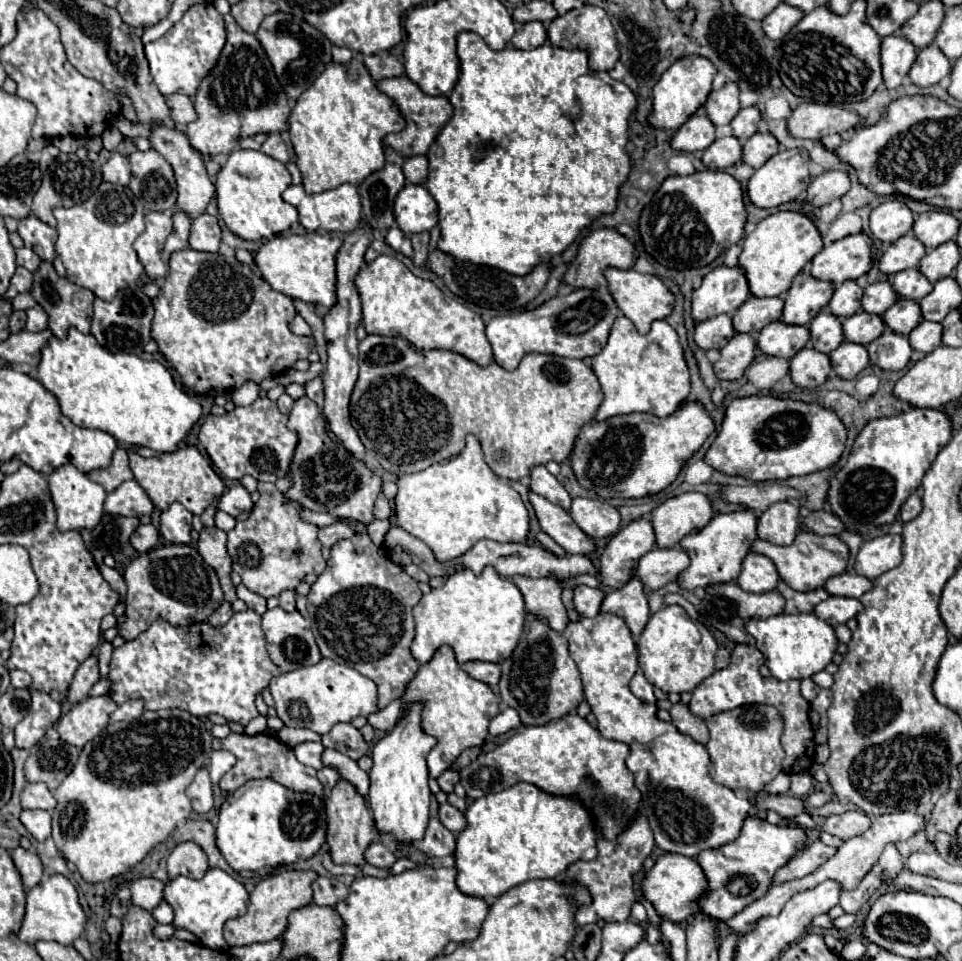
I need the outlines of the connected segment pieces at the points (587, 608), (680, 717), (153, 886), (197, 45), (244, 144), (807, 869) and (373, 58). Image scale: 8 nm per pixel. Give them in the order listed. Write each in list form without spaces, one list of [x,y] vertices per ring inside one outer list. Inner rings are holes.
[[[577,586],[573,590],[573,606],[579,616],[593,618],[599,614],[599,606],[603,602],[603,592],[599,588],[589,588],[589,586]]]
[[[681,702],[673,704],[671,710],[669,710],[669,714],[671,714],[671,722],[677,726],[677,730],[681,734],[691,736],[699,744],[707,744],[709,742],[709,730],[707,730],[705,722],[701,718],[693,716],[689,712],[687,704],[681,704]]]
[[[139,878],[131,884],[133,904],[145,910],[153,910],[159,902],[163,902],[163,888],[165,884],[157,878]]]
[[[201,2],[191,6],[185,16],[159,40],[145,44],[145,56],[151,66],[153,82],[157,84],[163,96],[185,94],[195,96],[199,82],[209,74],[217,64],[219,52],[225,46],[225,24],[221,14],[213,8],[211,2]]]
[[[255,134],[255,136],[249,136],[249,138],[241,138],[239,140],[239,146],[241,148],[251,148],[251,150],[259,150],[261,144],[265,142],[267,134]]]
[[[815,840],[813,844],[809,844],[801,852],[797,852],[781,870],[777,870],[771,884],[777,886],[777,884],[785,884],[789,880],[803,878],[803,876],[811,874],[813,870],[817,870],[817,866],[827,862],[835,852],[837,852],[837,848],[831,848],[831,846],[823,844],[821,840]]]
[[[379,52],[379,54],[365,56],[365,66],[367,66],[367,70],[369,70],[369,74],[375,82],[379,82],[383,78],[393,78],[393,76],[403,76],[405,74],[403,64],[389,52]]]

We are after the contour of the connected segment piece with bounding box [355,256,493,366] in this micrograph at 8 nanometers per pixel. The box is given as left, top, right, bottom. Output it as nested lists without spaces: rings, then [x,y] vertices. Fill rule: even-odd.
[[[379,256],[371,264],[365,264],[355,276],[355,286],[361,296],[361,324],[367,334],[399,336],[409,340],[417,350],[451,350],[479,366],[493,362],[493,352],[485,338],[485,324],[481,316],[445,296],[433,282],[411,274],[397,258]]]

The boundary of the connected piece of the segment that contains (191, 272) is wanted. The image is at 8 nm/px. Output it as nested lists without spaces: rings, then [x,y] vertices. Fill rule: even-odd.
[[[191,248],[179,250],[169,258],[169,276],[163,280],[159,296],[153,300],[155,318],[151,338],[169,366],[179,374],[181,384],[197,394],[233,392],[245,382],[261,382],[269,376],[279,376],[297,360],[307,358],[315,350],[313,336],[297,336],[291,332],[291,320],[297,314],[293,300],[275,292],[259,274],[235,256],[197,252]]]

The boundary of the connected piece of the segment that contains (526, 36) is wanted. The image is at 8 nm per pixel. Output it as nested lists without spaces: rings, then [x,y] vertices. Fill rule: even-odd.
[[[527,22],[517,28],[511,38],[511,44],[519,50],[531,50],[547,42],[547,30],[541,22]]]

